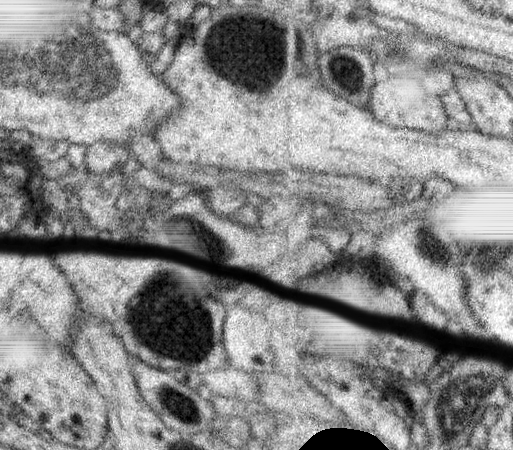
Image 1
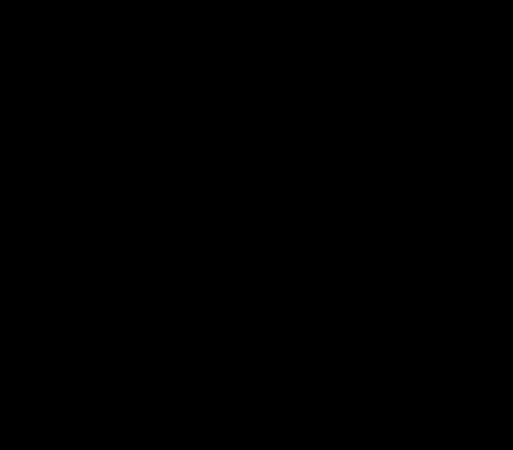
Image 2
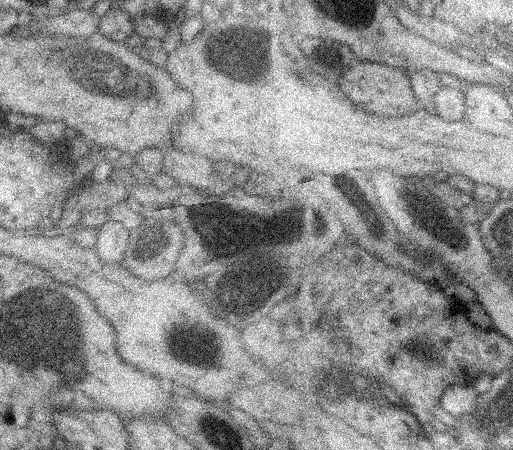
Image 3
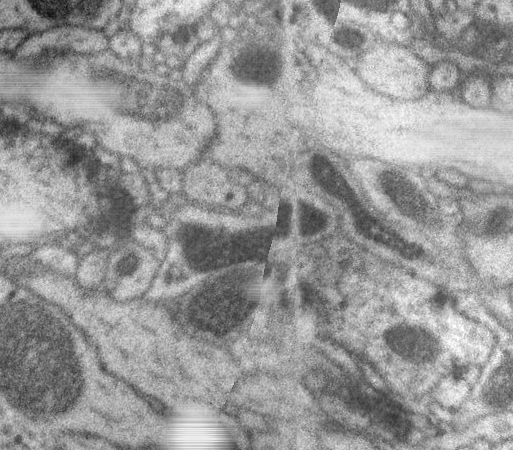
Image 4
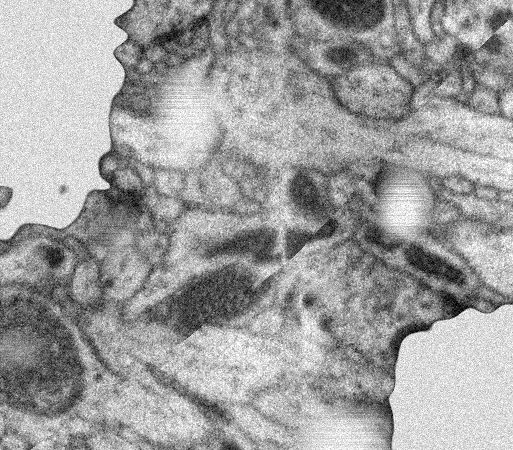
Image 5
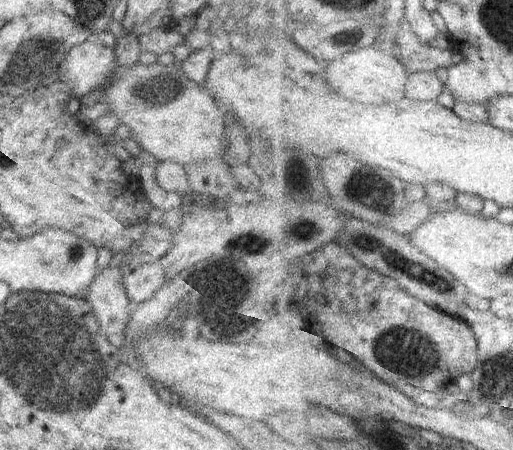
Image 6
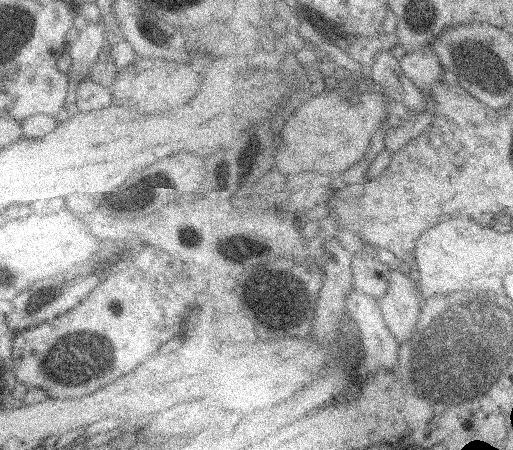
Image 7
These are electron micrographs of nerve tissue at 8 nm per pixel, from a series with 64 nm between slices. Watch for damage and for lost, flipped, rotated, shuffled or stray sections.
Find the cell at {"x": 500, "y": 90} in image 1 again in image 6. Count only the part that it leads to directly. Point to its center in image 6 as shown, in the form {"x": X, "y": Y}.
{"x": 512, "y": 113}

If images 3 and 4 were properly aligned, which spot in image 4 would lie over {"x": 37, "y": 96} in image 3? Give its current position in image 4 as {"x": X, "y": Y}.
{"x": 49, "y": 106}

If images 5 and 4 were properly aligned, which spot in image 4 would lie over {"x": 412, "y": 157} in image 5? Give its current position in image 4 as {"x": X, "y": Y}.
{"x": 407, "y": 152}

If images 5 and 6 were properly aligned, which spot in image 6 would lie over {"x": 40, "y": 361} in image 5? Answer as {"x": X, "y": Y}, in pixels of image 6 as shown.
{"x": 60, "y": 359}

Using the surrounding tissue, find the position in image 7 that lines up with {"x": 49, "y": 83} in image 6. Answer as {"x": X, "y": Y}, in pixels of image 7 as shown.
{"x": 463, "y": 90}

